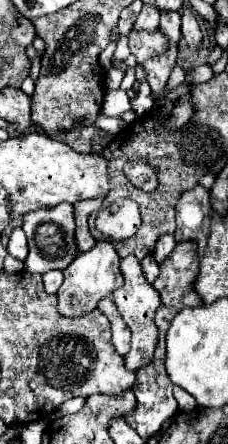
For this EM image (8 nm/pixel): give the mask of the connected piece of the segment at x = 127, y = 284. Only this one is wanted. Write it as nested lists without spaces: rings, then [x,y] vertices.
[[[128,255],[120,261],[120,271],[122,271],[122,277],[124,277],[124,283],[122,287],[118,287],[114,293],[112,293],[112,301],[116,303],[120,315],[124,317],[126,325],[130,327],[132,331],[132,347],[130,351],[124,355],[124,363],[130,371],[136,371],[140,369],[144,363],[150,363],[152,361],[152,355],[154,355],[154,347],[156,347],[156,341],[158,341],[158,329],[154,325],[154,313],[156,309],[162,305],[160,303],[160,295],[158,291],[144,279],[142,275],[142,267],[140,267],[140,261],[134,257],[134,255]]]

